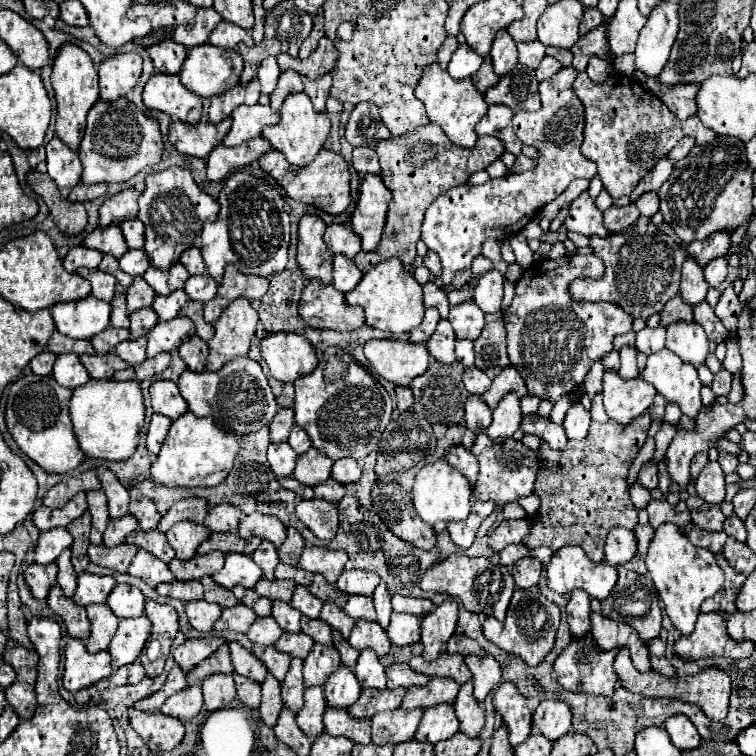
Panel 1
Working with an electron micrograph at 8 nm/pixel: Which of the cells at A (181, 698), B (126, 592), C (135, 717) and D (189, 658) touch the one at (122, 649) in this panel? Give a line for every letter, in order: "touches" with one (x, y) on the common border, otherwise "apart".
A: apart
B: touches (131, 617)
C: apart
D: apart

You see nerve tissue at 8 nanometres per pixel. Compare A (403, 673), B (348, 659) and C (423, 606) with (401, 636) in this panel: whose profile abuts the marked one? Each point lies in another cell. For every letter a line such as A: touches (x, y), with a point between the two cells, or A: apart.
A: apart
B: apart
C: touches (406, 614)

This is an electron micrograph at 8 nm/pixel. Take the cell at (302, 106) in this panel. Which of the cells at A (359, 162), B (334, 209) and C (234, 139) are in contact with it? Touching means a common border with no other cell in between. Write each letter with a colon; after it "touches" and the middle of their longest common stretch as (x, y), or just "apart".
A: apart
B: touches (291, 163)
C: touches (271, 125)

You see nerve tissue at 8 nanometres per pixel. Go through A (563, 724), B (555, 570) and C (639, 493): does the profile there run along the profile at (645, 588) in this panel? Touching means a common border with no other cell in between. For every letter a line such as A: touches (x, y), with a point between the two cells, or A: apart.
A: apart
B: touches (614, 584)
C: apart

